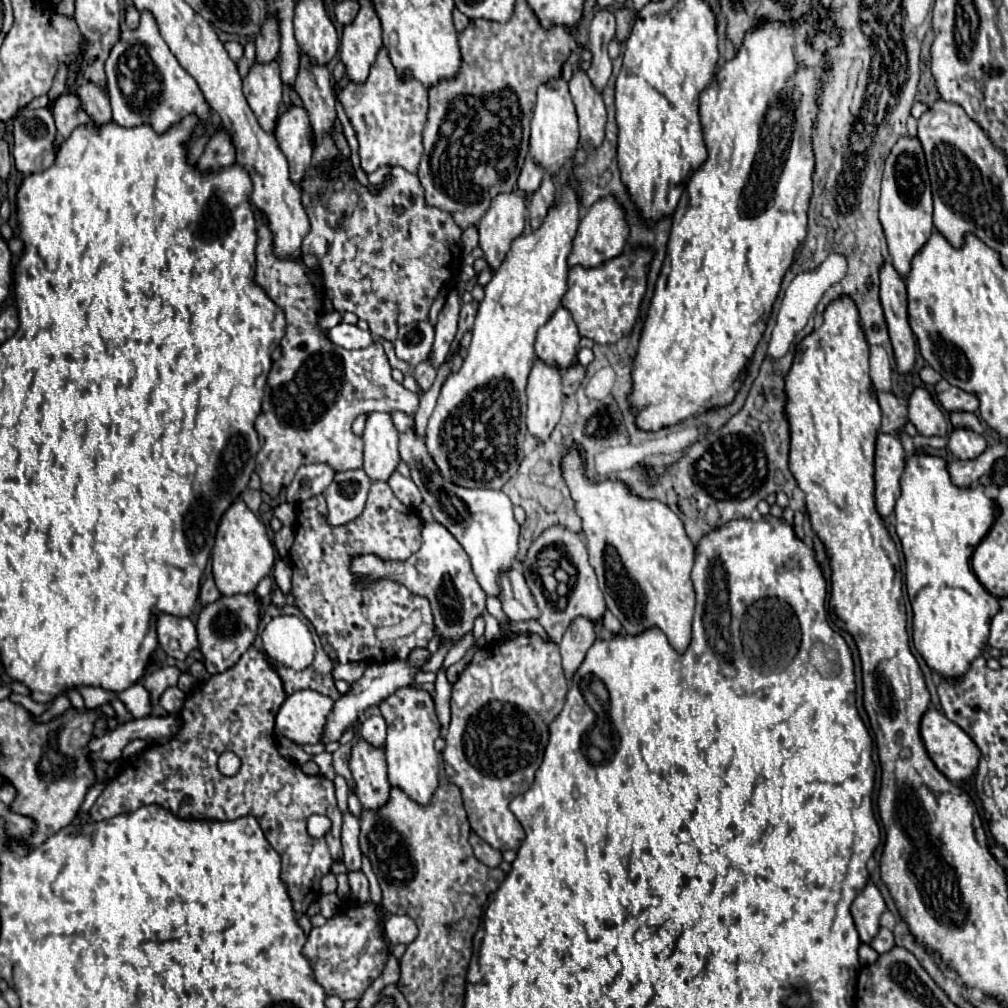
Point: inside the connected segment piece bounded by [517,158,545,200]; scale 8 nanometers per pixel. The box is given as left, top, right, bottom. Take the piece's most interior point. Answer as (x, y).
(531, 175)

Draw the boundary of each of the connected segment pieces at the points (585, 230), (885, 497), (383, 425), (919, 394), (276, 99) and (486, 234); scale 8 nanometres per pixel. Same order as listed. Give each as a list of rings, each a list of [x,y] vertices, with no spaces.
[[[609,196],[595,202],[579,222],[579,230],[573,238],[573,250],[567,258],[569,268],[571,266],[599,266],[599,262],[609,262],[611,258],[617,258],[619,254],[623,254],[627,234],[629,234],[629,228],[625,224],[625,214],[619,208],[617,200]]]
[[[891,434],[877,436],[875,448],[875,508],[881,518],[893,514],[895,502],[901,494],[899,480],[903,476],[907,454],[901,442]]]
[[[371,412],[363,432],[363,470],[375,482],[387,482],[401,462],[399,456],[399,434],[389,414]]]
[[[917,388],[909,398],[909,422],[913,422],[921,436],[947,436],[947,420],[923,388]]]
[[[277,62],[271,64],[253,64],[247,78],[243,80],[243,94],[257,116],[259,126],[265,132],[275,130],[275,122],[279,118],[279,104],[283,94],[283,84],[279,76]]]
[[[513,190],[511,194],[499,194],[479,222],[479,246],[489,270],[497,272],[507,256],[507,250],[511,248],[511,242],[523,234],[523,212],[525,198],[519,190]]]

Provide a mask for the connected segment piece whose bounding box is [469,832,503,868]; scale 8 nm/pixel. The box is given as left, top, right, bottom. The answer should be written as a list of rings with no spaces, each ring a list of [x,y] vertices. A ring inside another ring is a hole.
[[[471,832],[471,846],[473,846],[473,850],[475,850],[475,858],[477,860],[481,860],[483,864],[487,864],[487,866],[491,866],[491,868],[497,868],[501,862],[503,862],[503,856],[501,856],[501,852],[499,850],[495,850],[495,848],[491,848],[487,842],[483,842],[477,834],[473,834]]]

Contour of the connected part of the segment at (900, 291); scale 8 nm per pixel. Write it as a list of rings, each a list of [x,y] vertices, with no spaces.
[[[891,262],[881,268],[881,304],[889,326],[889,338],[895,350],[899,374],[909,374],[915,366],[917,344],[907,318],[907,290],[903,278],[895,272]]]

